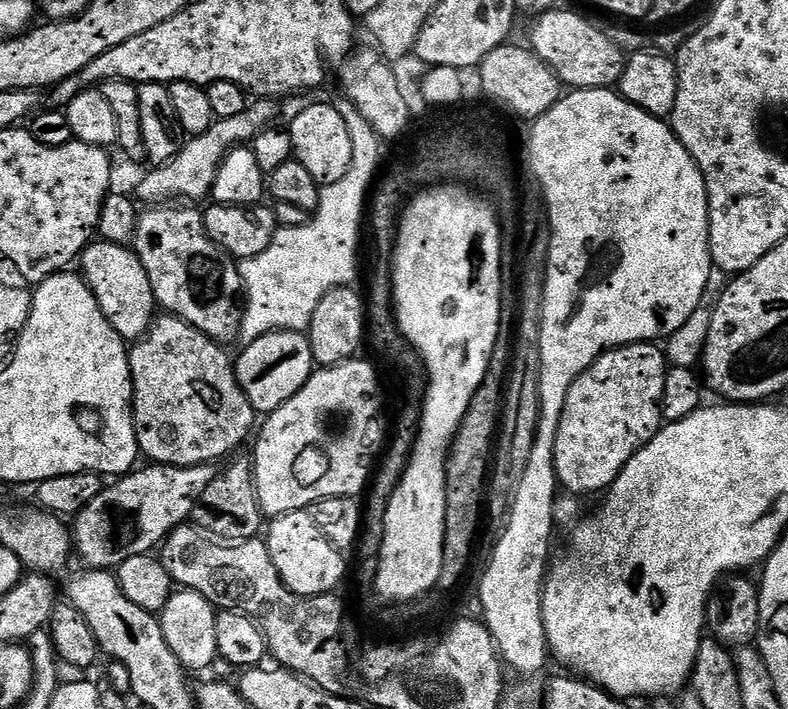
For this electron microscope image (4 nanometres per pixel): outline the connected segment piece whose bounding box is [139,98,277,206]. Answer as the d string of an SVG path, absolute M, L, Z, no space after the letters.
M256 98L249 103L246 110L242 110L242 114L238 114L235 118L213 120L210 130L206 130L206 134L189 139L171 162L151 169L153 172L140 184L139 199L141 201L144 199L145 205L148 206L176 202L179 201L176 200L179 196L185 196L188 199L185 201L188 202L200 202L196 200L202 199L203 196L207 197L211 193L220 164L231 148L247 145L256 139L263 128L269 127L275 121L272 119L276 116L276 104L277 101L272 98Z

